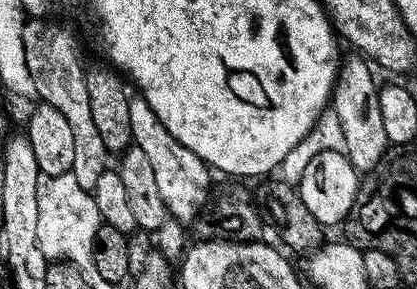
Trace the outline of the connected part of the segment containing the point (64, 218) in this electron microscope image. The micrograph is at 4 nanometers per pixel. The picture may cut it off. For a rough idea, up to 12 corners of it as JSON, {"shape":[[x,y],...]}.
{"shape":[[72,173],[37,184],[39,249],[94,270],[99,205]]}

